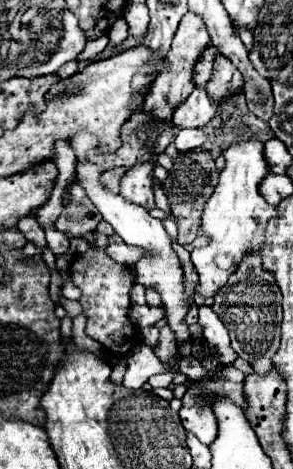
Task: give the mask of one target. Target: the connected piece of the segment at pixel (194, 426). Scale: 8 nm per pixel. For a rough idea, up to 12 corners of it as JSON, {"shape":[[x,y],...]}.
{"shape":[[221,365],[189,381],[179,411],[185,431],[211,445],[219,433],[213,403],[245,409],[245,375]]}

